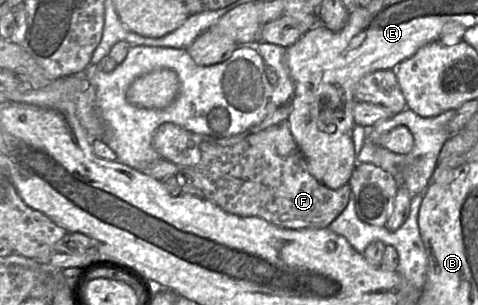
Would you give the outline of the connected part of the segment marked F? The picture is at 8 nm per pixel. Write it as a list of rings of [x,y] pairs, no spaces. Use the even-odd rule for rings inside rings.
[[[287,120],[251,134],[235,145],[220,146],[216,143],[203,142],[200,150],[201,159],[195,166],[181,167],[160,158],[151,164],[146,172],[159,180],[180,171],[189,173],[195,185],[201,190],[202,198],[215,203],[224,211],[241,217],[257,216],[287,229],[326,228],[345,209],[351,197],[351,188],[348,183],[339,189],[330,189],[320,184],[310,174]]]

